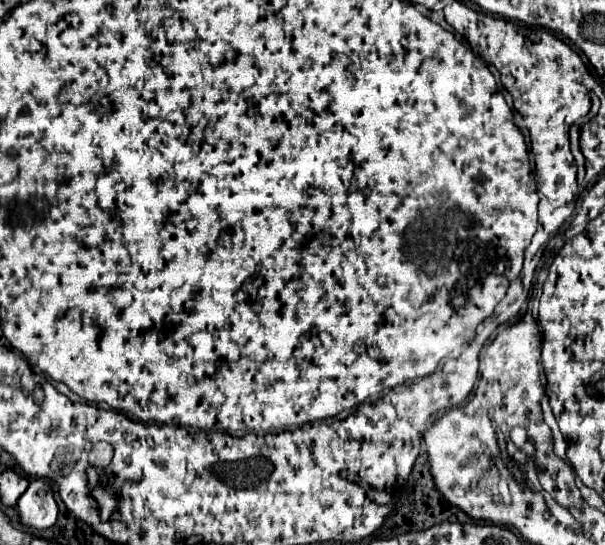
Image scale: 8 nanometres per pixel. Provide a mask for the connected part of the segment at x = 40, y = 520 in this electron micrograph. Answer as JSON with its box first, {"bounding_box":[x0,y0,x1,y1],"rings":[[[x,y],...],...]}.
{"bounding_box":[17,479,59,529],"rings":[[[43,479],[31,481],[27,491],[17,501],[17,511],[21,515],[23,525],[33,529],[49,529],[55,525],[59,507],[53,497],[51,485],[47,485]]]}

